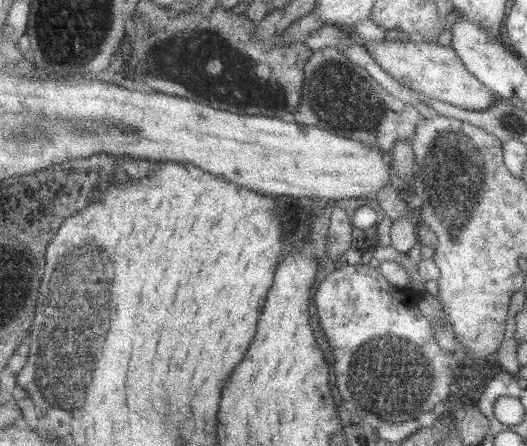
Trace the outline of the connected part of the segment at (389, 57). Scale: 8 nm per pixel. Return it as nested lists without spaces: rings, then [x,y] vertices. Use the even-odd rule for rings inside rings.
[[[384,40],[381,43],[369,41],[365,43],[364,48],[369,57],[383,71],[393,76],[395,81],[431,99],[438,99],[468,111],[483,111],[497,100],[490,89],[462,66],[451,47],[416,40]]]

